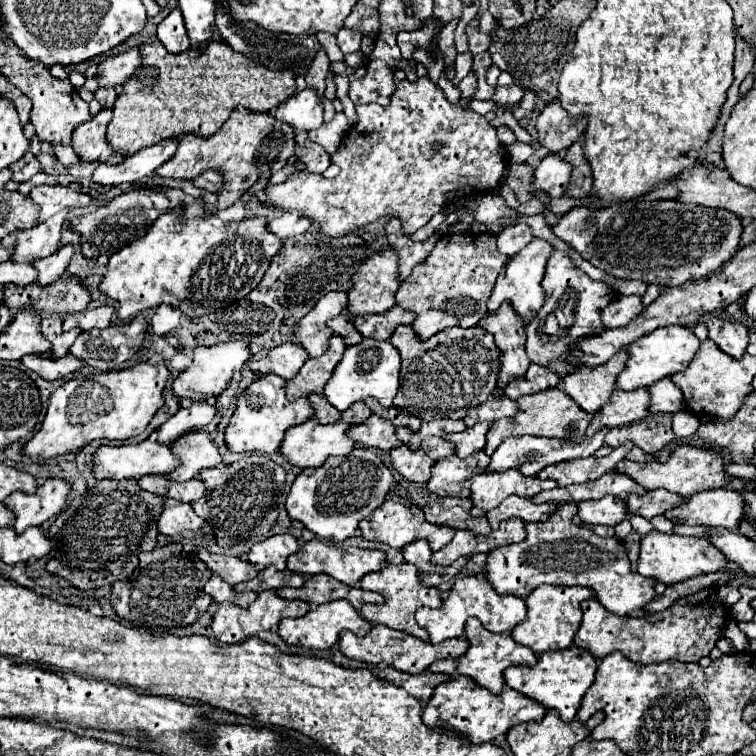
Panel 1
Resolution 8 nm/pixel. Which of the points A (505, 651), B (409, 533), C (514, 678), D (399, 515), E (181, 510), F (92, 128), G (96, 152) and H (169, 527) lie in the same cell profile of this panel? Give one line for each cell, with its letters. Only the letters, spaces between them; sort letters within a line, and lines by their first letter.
A
B D
C
E H
F G

